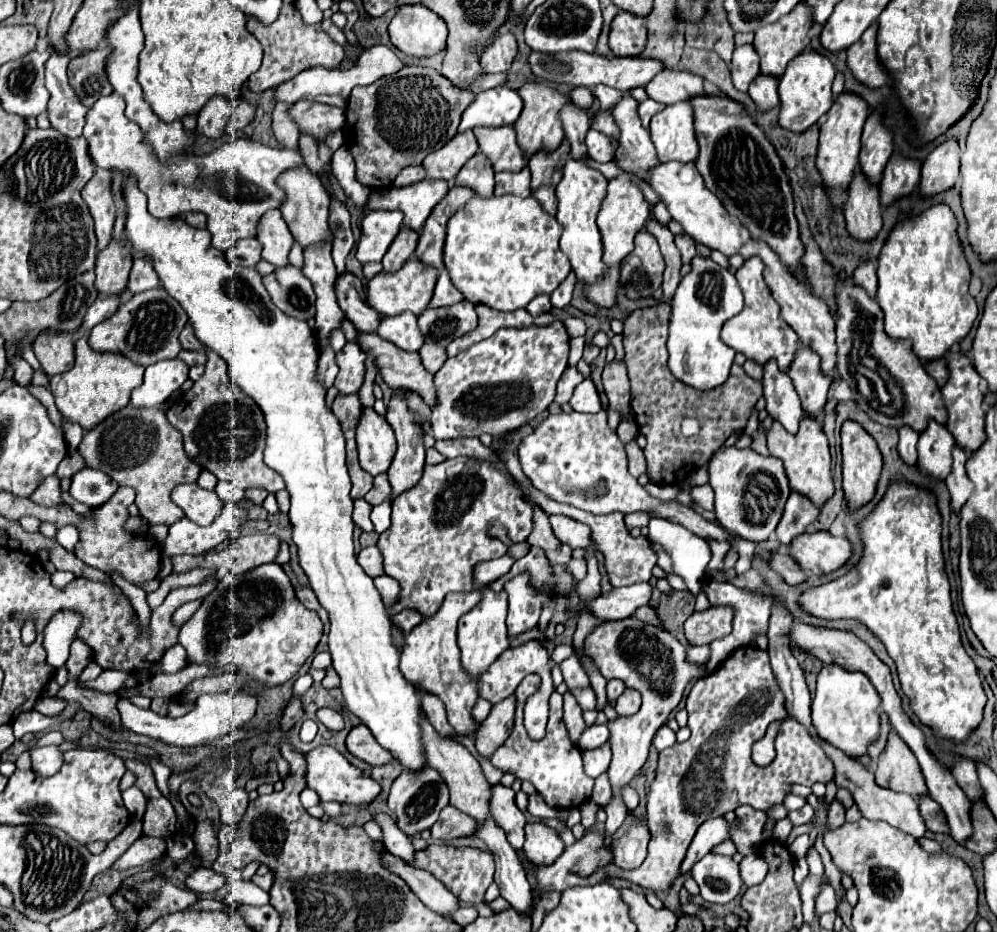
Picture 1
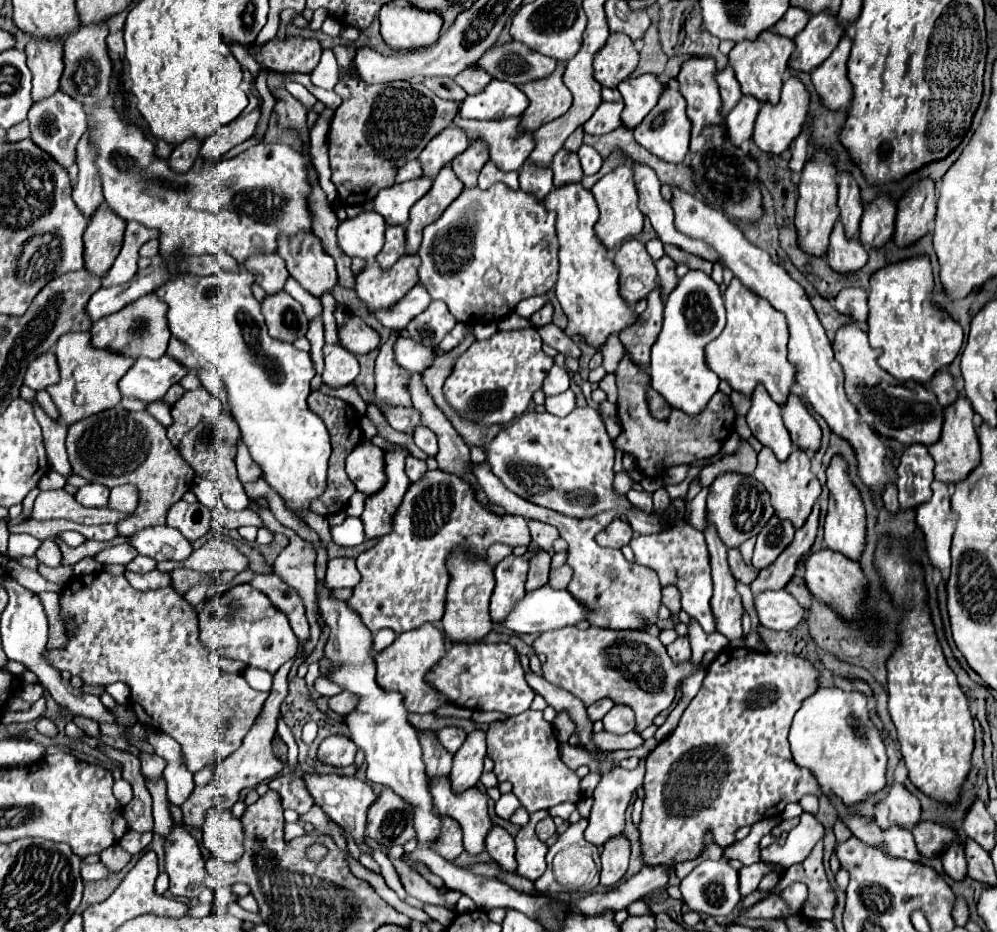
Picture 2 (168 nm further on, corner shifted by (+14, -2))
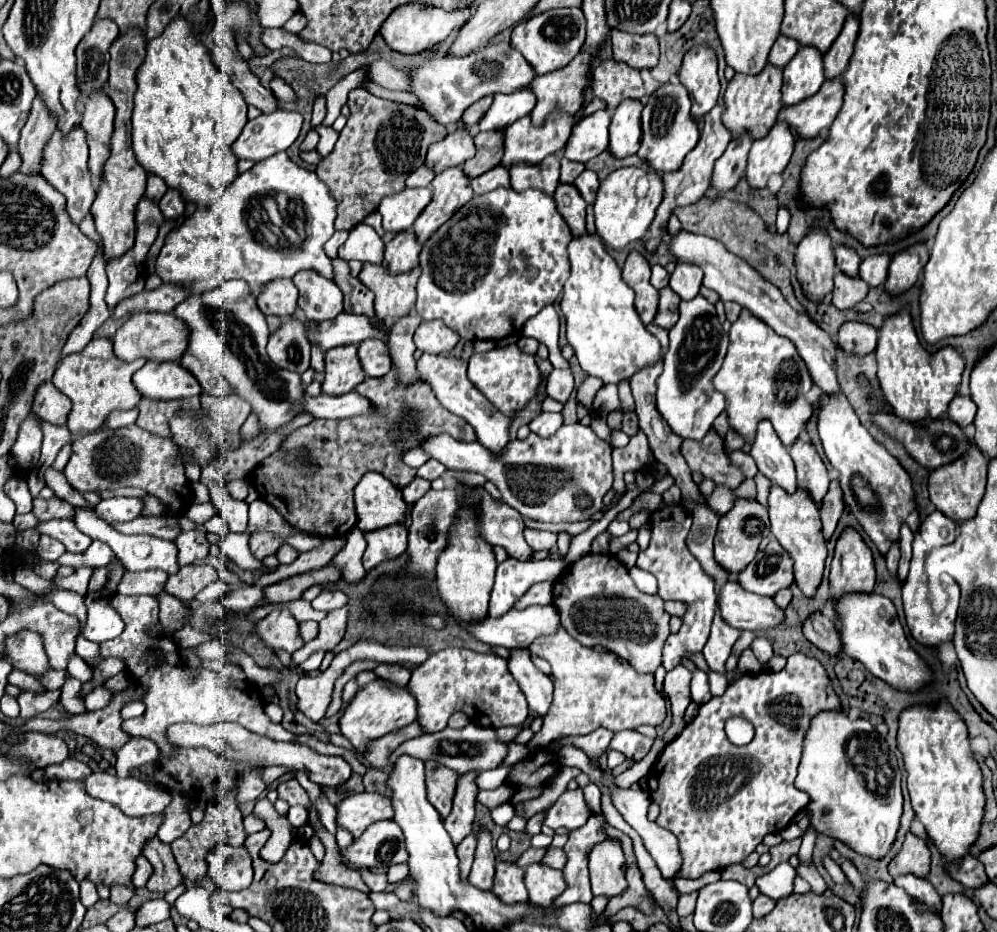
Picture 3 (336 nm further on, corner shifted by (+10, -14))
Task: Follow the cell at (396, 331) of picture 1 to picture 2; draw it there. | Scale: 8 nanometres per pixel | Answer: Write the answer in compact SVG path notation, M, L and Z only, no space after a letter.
M400 337L394 345L394 353L396 353L396 361L400 363L400 367L412 371L412 373L422 373L428 367L432 367L434 363L434 349L416 343L414 339L406 339Z

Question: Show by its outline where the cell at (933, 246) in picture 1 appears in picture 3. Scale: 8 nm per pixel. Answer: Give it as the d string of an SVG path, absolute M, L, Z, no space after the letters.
M904 311L884 319L884 327L878 331L878 347L874 353L884 399L898 417L920 421L924 417L938 419L946 413L946 407L954 399L964 371L964 359L954 347L942 347L938 351L924 349L914 329L912 315Z

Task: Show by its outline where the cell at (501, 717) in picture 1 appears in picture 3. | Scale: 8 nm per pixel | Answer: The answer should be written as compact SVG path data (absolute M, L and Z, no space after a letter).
M470 771L468 775L462 775L458 779L456 795L454 795L454 807L444 819L444 827L450 833L454 845L458 845L470 831L474 823L474 805L476 805L476 795L478 795L478 785L476 785L476 771Z

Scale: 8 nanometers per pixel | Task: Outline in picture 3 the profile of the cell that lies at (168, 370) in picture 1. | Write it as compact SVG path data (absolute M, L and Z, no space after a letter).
M148 361L134 373L132 381L144 399L184 399L202 393L196 377L180 363Z

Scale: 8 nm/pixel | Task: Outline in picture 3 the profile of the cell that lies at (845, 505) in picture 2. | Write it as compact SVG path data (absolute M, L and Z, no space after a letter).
M846 527L836 541L830 567L830 595L840 597L850 591L872 591L874 577L874 557L870 547L854 527Z

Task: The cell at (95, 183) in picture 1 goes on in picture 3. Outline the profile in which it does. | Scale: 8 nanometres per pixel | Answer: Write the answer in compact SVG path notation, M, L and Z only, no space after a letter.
M94 93L86 99L86 113L82 117L82 127L88 131L90 159L88 167L94 179L102 179L104 163L110 155L110 139L114 131L114 105L108 95Z

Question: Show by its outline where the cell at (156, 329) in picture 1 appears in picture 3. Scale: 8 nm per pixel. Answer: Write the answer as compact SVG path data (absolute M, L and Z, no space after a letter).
M142 313L132 315L112 337L114 353L118 359L134 361L134 359L146 359L146 361L178 361L188 347L188 327L174 317L172 313Z

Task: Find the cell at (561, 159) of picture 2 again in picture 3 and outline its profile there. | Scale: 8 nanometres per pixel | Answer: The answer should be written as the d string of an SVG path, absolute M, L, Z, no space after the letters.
M560 183L554 193L554 201L560 215L572 229L572 235L582 235L586 231L586 203L580 191L570 183Z

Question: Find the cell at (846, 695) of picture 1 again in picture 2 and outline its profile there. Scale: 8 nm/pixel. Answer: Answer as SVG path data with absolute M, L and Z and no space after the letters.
M820 687L798 709L788 739L796 765L814 775L820 793L828 799L836 797L844 805L858 805L886 787L886 747L880 731L868 717L868 699L862 693Z

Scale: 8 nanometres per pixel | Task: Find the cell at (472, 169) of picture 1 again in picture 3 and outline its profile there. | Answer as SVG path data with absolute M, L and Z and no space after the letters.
M480 131L474 137L476 155L464 163L464 173L468 175L468 179L474 179L494 169L500 163L500 155L504 149L502 141L504 141L502 131L484 131L484 133Z

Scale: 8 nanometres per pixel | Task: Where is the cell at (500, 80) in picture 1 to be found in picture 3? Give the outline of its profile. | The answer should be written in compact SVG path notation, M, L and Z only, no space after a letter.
M374 61L370 65L370 79L380 83L386 89L410 91L410 75L394 69L388 61Z

